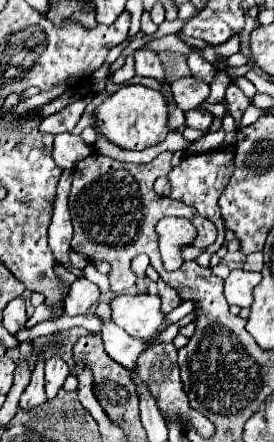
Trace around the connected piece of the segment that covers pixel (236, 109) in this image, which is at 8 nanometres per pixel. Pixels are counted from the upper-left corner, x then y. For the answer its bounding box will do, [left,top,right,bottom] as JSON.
[224,84,250,122]

